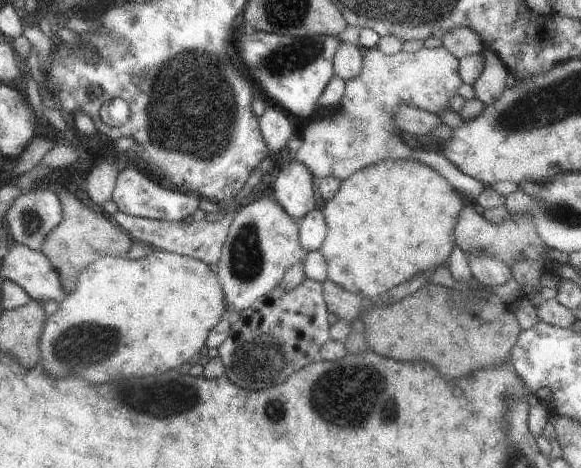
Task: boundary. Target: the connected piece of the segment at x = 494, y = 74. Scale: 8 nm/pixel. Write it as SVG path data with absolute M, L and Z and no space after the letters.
M483 47L480 52L485 63L481 74L472 83L473 97L482 105L493 103L505 88L507 71L499 57L492 50Z

